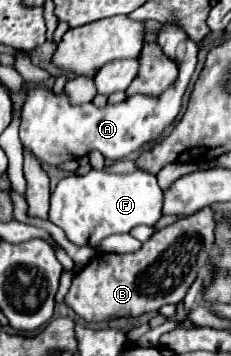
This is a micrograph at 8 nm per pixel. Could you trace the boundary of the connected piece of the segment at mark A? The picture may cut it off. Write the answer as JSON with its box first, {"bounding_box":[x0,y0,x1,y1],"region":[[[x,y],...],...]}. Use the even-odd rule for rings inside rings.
{"bounding_box":[20,24,198,164],"region":[[[164,24],[158,34],[158,44],[178,64],[178,78],[170,86],[170,90],[162,92],[160,96],[152,98],[126,98],[120,104],[106,104],[104,108],[94,106],[92,102],[74,106],[70,104],[66,92],[54,94],[44,86],[28,88],[22,110],[20,110],[20,142],[28,148],[38,160],[46,164],[60,164],[64,160],[76,160],[90,150],[100,150],[108,160],[120,160],[130,152],[136,152],[146,142],[156,140],[178,116],[182,106],[182,96],[190,82],[190,76],[196,68],[196,54],[198,46],[192,42],[182,28]]]}

